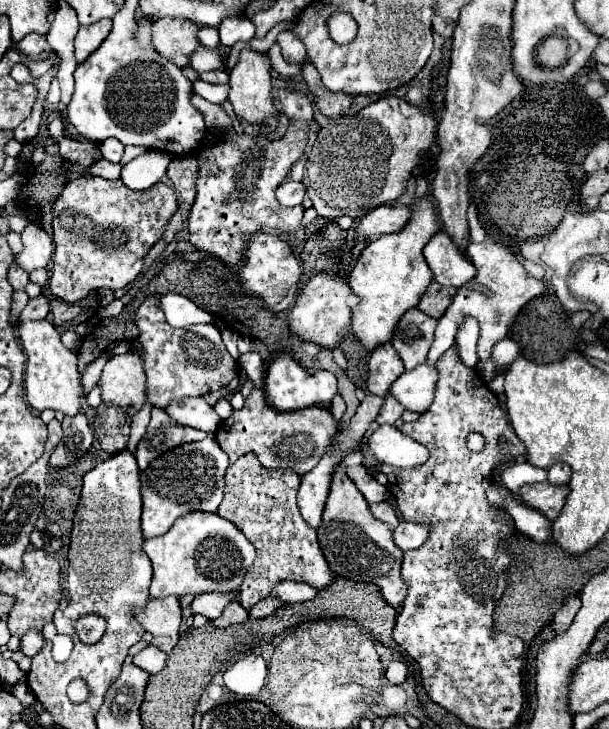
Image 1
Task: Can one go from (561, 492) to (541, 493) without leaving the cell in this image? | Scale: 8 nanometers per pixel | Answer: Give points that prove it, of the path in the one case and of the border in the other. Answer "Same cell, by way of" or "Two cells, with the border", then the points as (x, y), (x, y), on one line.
Same cell, by way of (546, 503)

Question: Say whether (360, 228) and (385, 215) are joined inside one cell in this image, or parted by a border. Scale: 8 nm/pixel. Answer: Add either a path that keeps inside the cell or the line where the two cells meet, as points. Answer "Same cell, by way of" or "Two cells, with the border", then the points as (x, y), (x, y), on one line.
Same cell, by way of (373, 223)

